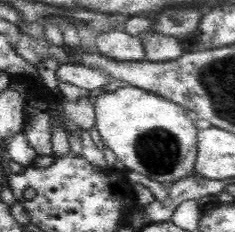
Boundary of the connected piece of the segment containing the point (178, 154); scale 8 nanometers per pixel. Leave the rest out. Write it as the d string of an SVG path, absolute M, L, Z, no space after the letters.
M128 85L114 92L105 92L94 102L95 126L103 144L108 146L124 166L159 183L174 183L193 174L198 154L198 137L195 123L186 115L186 109L159 94Z

